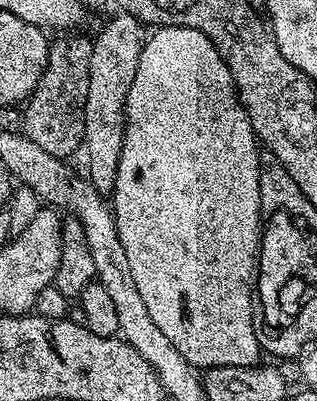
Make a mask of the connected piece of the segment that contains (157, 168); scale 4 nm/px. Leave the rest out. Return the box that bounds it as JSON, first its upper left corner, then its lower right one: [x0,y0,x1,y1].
[112,27,260,371]

